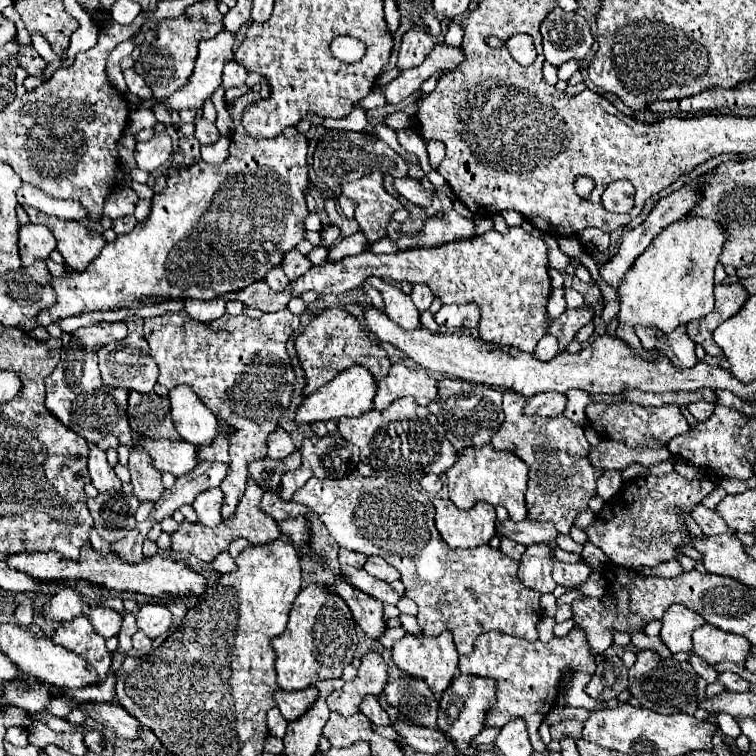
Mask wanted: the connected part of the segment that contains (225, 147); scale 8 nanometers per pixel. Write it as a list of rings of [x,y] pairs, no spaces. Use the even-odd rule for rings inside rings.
[[[221,136],[213,146],[201,146],[201,160],[209,164],[221,164],[229,156],[229,138]]]

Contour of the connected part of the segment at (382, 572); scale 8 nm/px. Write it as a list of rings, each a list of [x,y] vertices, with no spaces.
[[[377,556],[367,558],[365,570],[367,570],[373,578],[379,578],[379,580],[383,580],[383,582],[395,582],[395,580],[401,578],[401,574],[397,572],[397,568],[393,568],[393,566],[387,564],[383,558],[377,558]]]

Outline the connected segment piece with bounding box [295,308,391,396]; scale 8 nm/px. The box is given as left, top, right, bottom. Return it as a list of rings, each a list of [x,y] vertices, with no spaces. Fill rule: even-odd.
[[[327,308],[319,316],[311,318],[311,322],[305,326],[305,330],[295,338],[295,352],[299,356],[299,364],[305,372],[305,388],[303,394],[309,396],[315,390],[319,390],[323,384],[333,380],[339,372],[351,368],[351,366],[365,366],[375,382],[387,376],[389,372],[389,358],[387,352],[369,336],[365,326],[353,318],[343,308]]]

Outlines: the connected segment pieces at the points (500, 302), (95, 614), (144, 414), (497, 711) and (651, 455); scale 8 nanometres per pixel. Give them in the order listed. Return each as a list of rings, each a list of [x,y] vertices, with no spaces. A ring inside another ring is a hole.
[[[519,226],[509,228],[505,236],[489,230],[481,236],[443,244],[439,248],[413,248],[397,254],[373,254],[365,250],[363,254],[347,256],[335,264],[313,266],[305,276],[297,278],[297,282],[291,282],[285,292],[271,290],[267,282],[253,282],[245,290],[229,292],[207,302],[187,300],[185,312],[199,322],[213,322],[225,312],[227,300],[241,300],[261,312],[277,312],[287,308],[293,294],[301,296],[307,290],[315,290],[317,294],[339,294],[361,286],[361,282],[369,276],[409,282],[413,286],[425,284],[431,288],[433,296],[441,300],[441,304],[477,304],[481,310],[479,340],[485,344],[495,342],[497,346],[511,346],[533,354],[537,342],[553,324],[553,318],[547,314],[547,300],[551,294],[551,282],[547,276],[547,246],[541,238],[527,234]]]
[[[99,606],[91,608],[89,614],[87,614],[87,618],[89,618],[89,622],[93,624],[95,632],[97,632],[99,636],[103,636],[103,638],[117,636],[117,632],[119,632],[119,628],[121,628],[121,622],[123,622],[121,614],[113,612],[113,610],[101,610]]]
[[[155,392],[129,394],[127,418],[133,434],[137,436],[147,436],[151,440],[161,440],[161,438],[181,440],[179,432],[171,422],[169,398],[157,396]]]
[[[573,628],[563,638],[553,638],[551,642],[529,642],[521,638],[507,636],[503,632],[485,632],[477,636],[473,652],[459,656],[459,666],[463,676],[479,676],[479,678],[493,678],[497,684],[497,698],[487,710],[483,724],[485,728],[501,728],[509,720],[521,718],[527,724],[529,740],[535,752],[543,752],[545,744],[539,738],[537,728],[555,706],[559,682],[563,678],[563,668],[573,668],[575,672],[595,672],[595,656],[591,654],[583,630]]]
[[[601,440],[599,446],[591,448],[587,458],[593,468],[599,470],[625,470],[631,464],[641,464],[641,466],[653,466],[663,460],[669,460],[669,450],[631,450],[629,446],[621,446],[621,442],[609,442]]]

